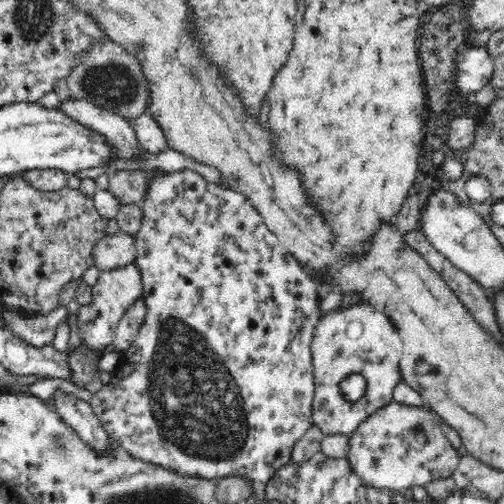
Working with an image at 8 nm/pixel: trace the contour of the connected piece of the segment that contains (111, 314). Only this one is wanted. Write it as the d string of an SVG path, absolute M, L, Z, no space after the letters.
M131 260L126 265L118 266L116 269L99 270L98 278L94 284L90 284L90 297L88 304L80 305L74 323L78 326L78 332L82 336L80 347L90 348L94 352L102 353L106 346L113 343L116 327L122 320L124 313L143 295L143 276Z

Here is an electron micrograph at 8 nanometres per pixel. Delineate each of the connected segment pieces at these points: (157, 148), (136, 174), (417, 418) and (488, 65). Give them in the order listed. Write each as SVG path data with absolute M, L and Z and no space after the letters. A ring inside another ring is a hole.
M152 112L138 116L138 118L132 120L131 124L146 152L157 155L170 148L164 129L156 121Z
M142 169L118 170L110 176L108 188L120 203L133 202L140 206L145 192L145 178L148 176L149 172Z
M394 402L381 408L351 434L350 452L347 457L365 482L378 490L386 488L394 492L410 492L413 486L422 487L432 481L452 477L460 461L458 450L444 436L434 414L422 408Z
M473 45L457 52L453 65L456 66L454 86L465 95L482 90L492 76L492 61L484 47Z

